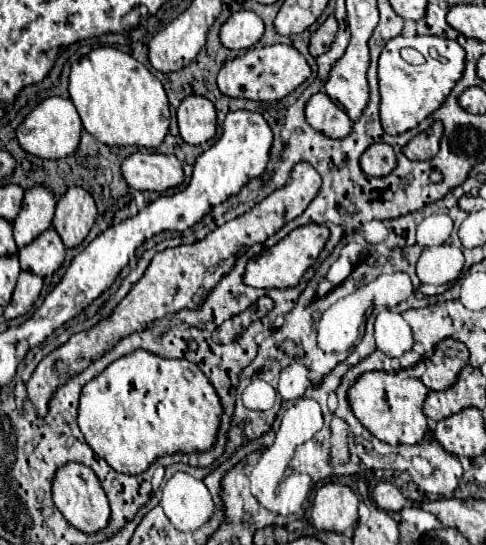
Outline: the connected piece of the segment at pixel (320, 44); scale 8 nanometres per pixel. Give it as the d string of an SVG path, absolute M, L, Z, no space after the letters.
M328 16L326 22L318 26L318 30L310 38L310 54L314 58L320 56L320 54L324 54L330 48L332 40L336 36L336 30L338 30L338 22L336 22L334 16Z

